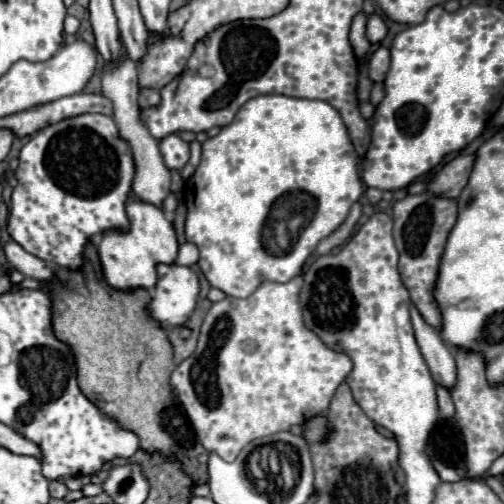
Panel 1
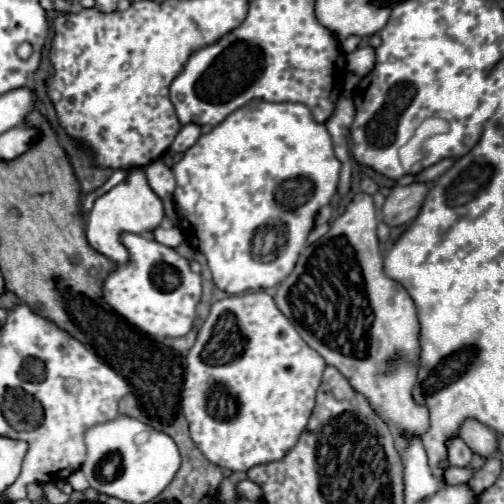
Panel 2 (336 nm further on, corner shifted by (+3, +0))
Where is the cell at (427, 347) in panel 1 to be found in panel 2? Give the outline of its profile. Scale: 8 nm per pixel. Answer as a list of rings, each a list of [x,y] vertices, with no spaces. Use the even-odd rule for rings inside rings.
[[[472,418],[464,420],[458,434],[468,444],[468,448],[472,448],[472,452],[484,458],[496,454],[496,434],[488,426],[480,424],[478,420],[472,420]]]

